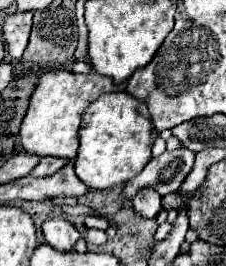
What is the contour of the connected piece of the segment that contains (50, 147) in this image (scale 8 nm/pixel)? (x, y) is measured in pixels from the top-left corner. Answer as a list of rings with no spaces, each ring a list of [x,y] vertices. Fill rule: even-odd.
[[[52,70],[52,72],[46,72],[38,78],[38,84],[30,96],[30,106],[28,106],[28,112],[22,120],[22,126],[20,126],[20,142],[24,146],[24,150],[28,154],[38,154],[38,156],[58,156],[58,158],[74,158],[76,152],[78,152],[78,128],[80,128],[80,120],[82,120],[82,114],[84,110],[102,94],[106,92],[108,86],[104,86],[104,80],[108,78],[102,78],[100,74],[96,72],[90,72],[90,74],[72,74],[68,70]]]

